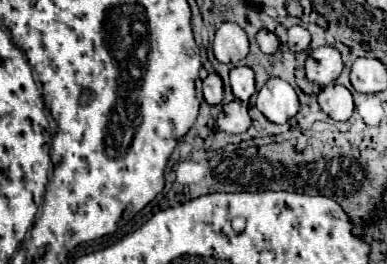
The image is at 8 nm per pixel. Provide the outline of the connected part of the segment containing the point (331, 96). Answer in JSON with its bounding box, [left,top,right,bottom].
[319,82,353,122]

